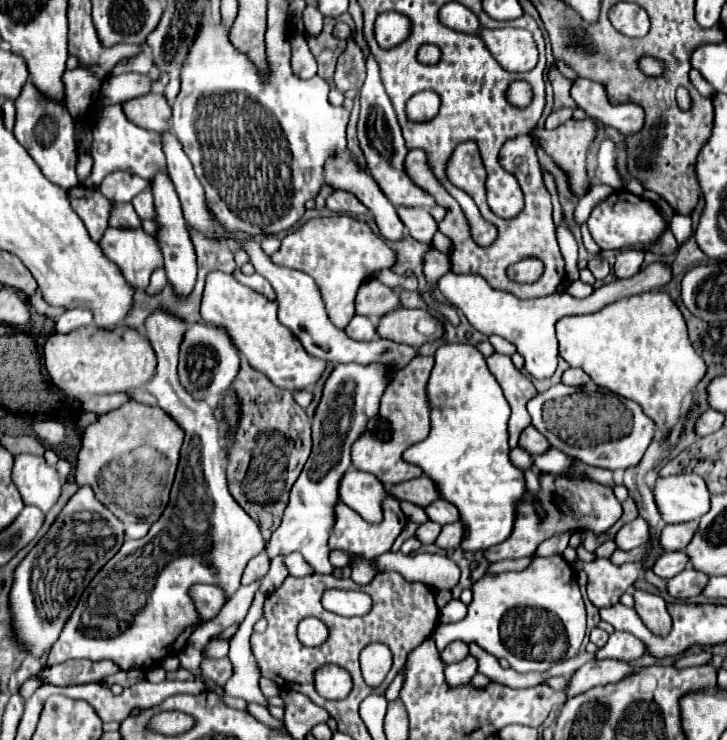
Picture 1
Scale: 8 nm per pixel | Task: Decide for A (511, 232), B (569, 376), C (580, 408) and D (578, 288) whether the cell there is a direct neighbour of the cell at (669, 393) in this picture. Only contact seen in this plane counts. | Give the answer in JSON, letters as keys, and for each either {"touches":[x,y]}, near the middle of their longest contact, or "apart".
{"A":"apart","B":{"touches":[583,370]},"C":{"touches":[641,410]},"D":"apart"}

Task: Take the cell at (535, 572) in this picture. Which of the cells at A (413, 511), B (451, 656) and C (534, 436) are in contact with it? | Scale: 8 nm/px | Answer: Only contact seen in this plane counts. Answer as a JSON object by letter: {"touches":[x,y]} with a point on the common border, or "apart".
{"A":"apart","B":{"touches":[454,640]},"C":"apart"}

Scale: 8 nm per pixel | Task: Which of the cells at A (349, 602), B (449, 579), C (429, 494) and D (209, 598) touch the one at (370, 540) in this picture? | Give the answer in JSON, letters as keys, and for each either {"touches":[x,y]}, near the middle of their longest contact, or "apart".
{"A":"apart","B":{"touches":[381,554]},"C":{"touches":[393,498]},"D":"apart"}

